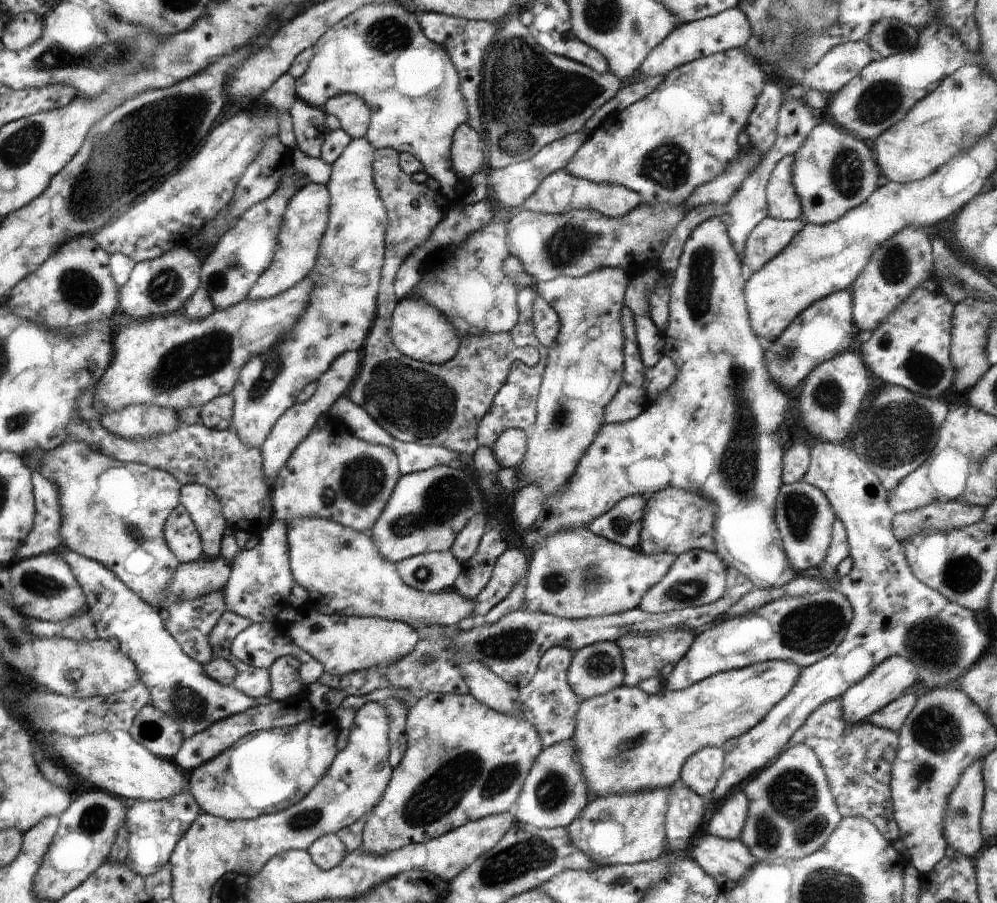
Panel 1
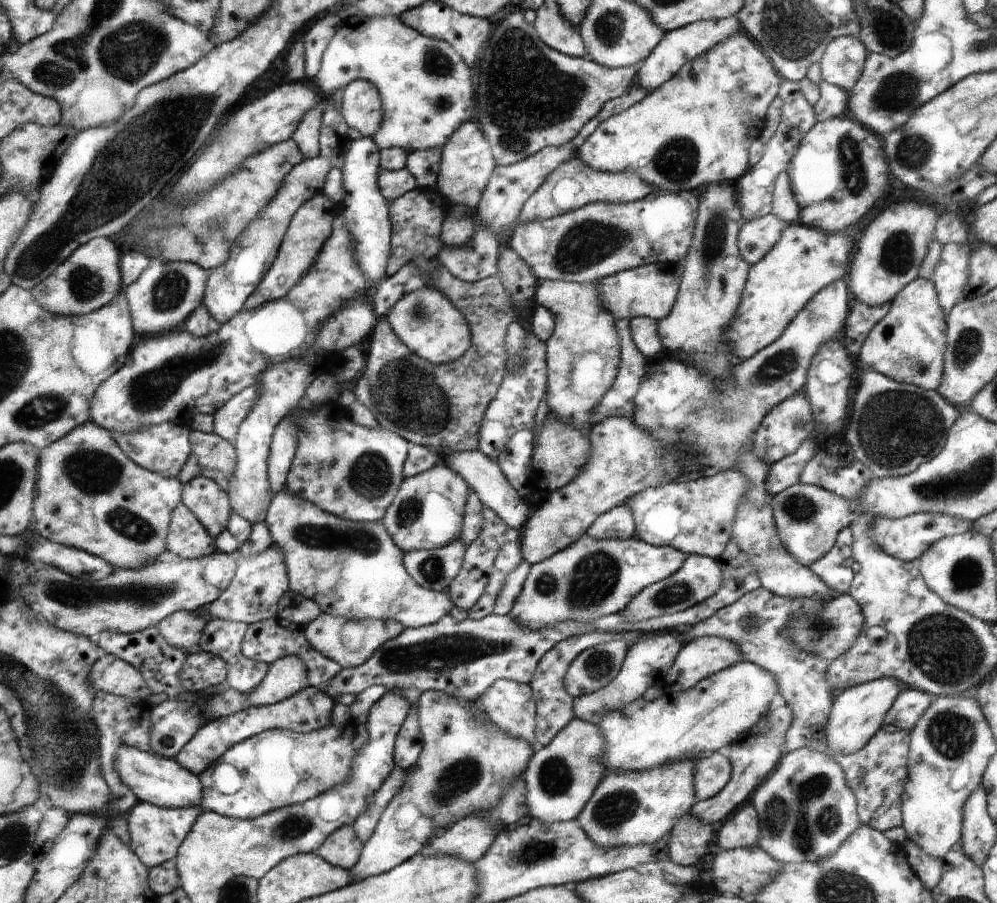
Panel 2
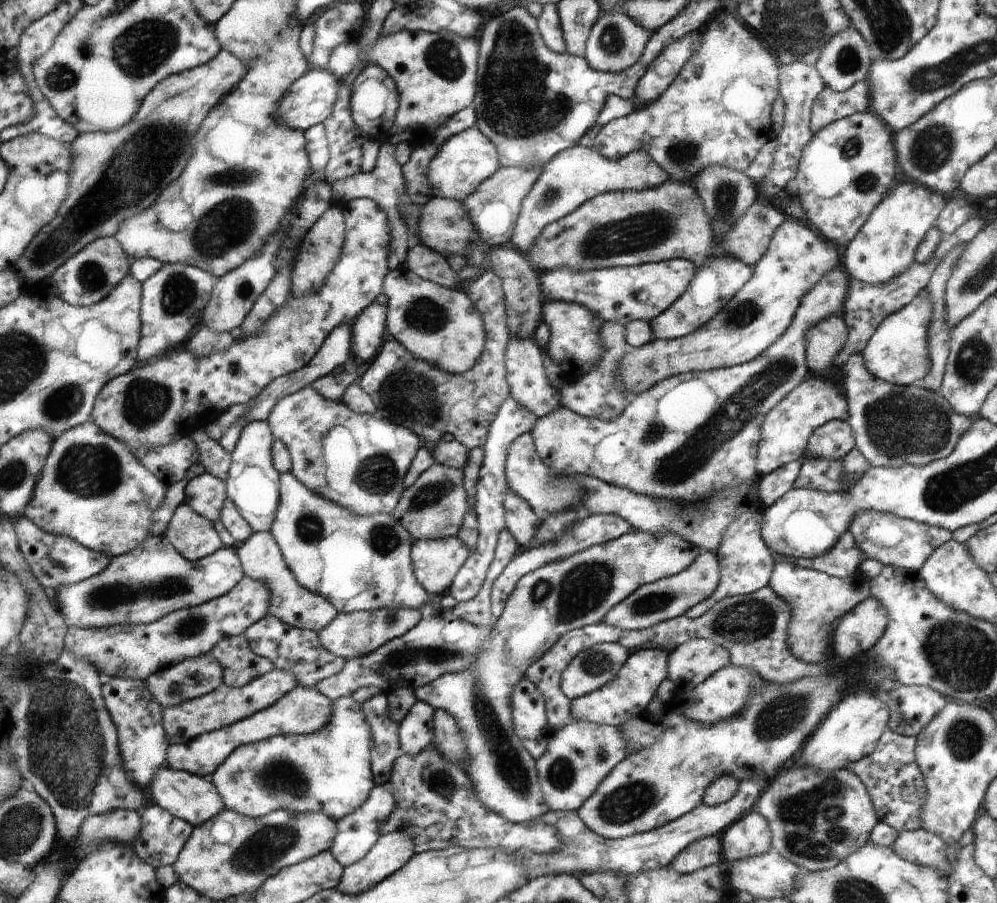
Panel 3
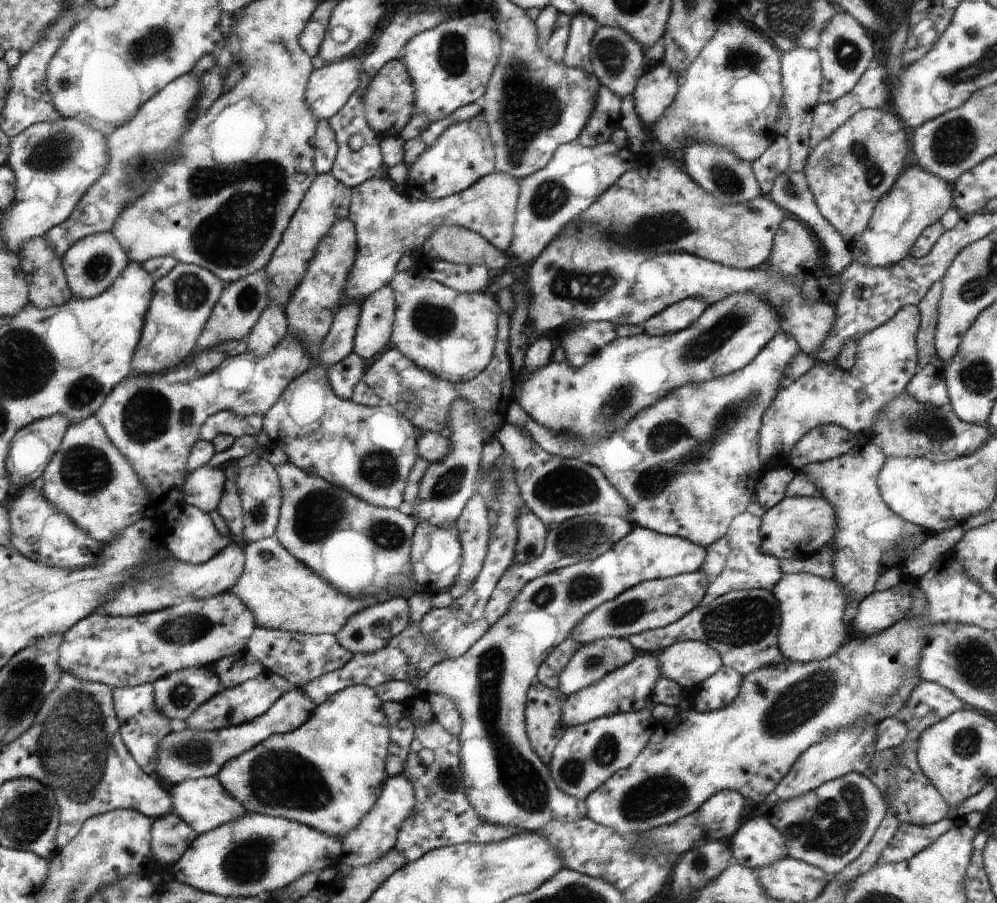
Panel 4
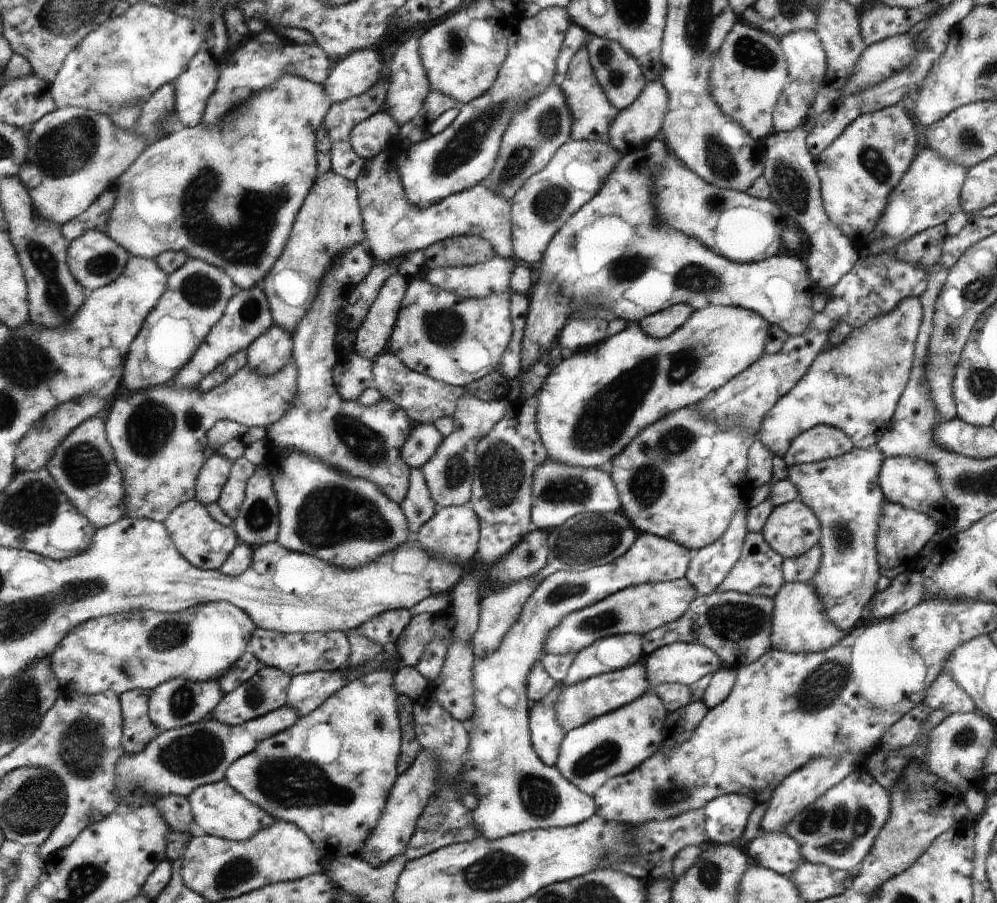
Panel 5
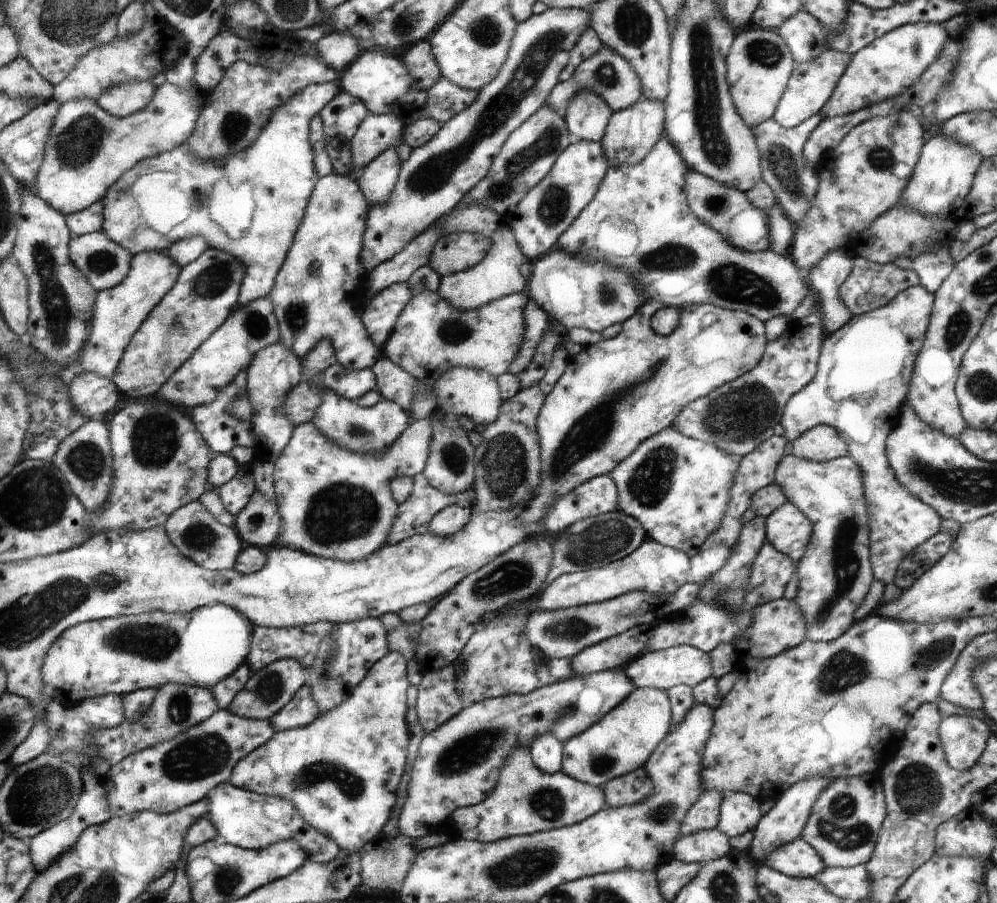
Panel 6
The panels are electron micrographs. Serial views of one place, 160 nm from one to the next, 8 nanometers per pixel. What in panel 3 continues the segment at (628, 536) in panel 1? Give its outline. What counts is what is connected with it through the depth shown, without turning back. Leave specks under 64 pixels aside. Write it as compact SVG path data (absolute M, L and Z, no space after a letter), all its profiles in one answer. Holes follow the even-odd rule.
M599 514L599 515L584 515L580 518L572 529L569 530L565 536L558 537L556 541L546 541L540 546L532 549L521 550L516 557L513 558L510 565L502 572L501 576L493 582L491 589L492 598L492 615L494 620L502 614L505 608L505 602L512 594L513 590L517 588L517 582L521 580L525 574L532 573L533 570L539 569L548 563L553 563L562 559L567 559L573 554L589 549L591 546L599 545L615 538L622 537L624 534L630 532L632 526L626 519L615 514Z

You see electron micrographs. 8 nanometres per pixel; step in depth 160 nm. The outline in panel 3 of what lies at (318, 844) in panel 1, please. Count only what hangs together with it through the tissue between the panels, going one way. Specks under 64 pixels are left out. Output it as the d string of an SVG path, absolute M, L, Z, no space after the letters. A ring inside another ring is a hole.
M388 782L385 785L374 785L368 800L360 809L347 814L344 818L337 821L337 834L334 836L333 845L330 852L334 858L343 866L347 867L364 858L369 850L380 840L380 828L382 824L390 818L390 814L396 808L396 800L392 795L392 787Z

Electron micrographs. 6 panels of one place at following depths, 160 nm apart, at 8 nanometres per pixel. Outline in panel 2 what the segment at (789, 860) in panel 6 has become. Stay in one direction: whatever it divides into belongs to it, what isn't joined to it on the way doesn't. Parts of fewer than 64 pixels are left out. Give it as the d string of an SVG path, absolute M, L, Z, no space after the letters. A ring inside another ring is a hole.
M750 800L716 828L715 847L721 850L752 847L760 840L760 816Z

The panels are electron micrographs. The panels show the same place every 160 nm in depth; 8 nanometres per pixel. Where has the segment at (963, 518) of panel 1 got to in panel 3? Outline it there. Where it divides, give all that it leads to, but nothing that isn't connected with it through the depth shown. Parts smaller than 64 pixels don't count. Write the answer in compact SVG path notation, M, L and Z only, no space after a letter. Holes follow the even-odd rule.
M861 510L849 526L848 533L853 534L864 560L871 558L879 560L883 565L895 565L915 571L921 569L924 561L935 548L953 538L952 533L946 529L931 527L877 510Z

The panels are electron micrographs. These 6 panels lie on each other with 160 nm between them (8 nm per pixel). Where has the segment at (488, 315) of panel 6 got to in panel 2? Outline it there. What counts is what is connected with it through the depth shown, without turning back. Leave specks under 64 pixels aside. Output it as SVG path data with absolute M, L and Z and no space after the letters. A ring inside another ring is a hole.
M424 284L422 289L414 290L402 296L386 316L396 336L413 354L427 362L440 365L455 362L463 357L472 345L472 332L469 322L453 302L436 290L432 285Z

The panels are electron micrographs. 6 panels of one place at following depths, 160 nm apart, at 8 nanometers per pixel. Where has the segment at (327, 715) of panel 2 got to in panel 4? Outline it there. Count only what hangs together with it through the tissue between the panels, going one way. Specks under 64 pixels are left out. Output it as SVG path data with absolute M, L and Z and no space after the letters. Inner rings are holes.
M292 688L278 698L268 712L244 725L220 730L198 730L176 725L174 730L159 740L152 776L169 788L188 779L216 777L229 761L240 757L254 745L260 745L273 735L286 734L306 724L316 713L316 708L317 704L303 690Z

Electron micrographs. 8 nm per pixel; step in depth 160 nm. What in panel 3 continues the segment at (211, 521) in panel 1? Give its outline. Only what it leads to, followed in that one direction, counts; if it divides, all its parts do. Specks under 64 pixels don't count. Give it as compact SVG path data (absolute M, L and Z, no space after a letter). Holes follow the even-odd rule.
M205 472L197 477L189 477L189 483L184 489L183 502L204 518L212 522L218 521L227 501L227 490L225 481Z

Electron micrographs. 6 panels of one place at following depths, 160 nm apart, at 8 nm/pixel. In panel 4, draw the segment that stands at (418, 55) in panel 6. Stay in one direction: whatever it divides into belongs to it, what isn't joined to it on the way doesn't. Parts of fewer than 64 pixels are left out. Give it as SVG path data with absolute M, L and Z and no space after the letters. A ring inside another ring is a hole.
M401 58L392 59L370 81L365 92L365 115L369 125L382 136L399 134L416 113L416 94L409 71Z

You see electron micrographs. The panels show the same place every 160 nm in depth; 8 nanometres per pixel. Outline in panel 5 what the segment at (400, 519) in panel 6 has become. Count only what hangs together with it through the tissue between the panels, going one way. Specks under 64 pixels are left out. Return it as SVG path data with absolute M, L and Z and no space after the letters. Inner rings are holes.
M421 468L414 469L414 478L409 478L409 487L410 498L406 498L406 502L402 501L399 505L405 513L408 530L413 536L434 516L437 509Z

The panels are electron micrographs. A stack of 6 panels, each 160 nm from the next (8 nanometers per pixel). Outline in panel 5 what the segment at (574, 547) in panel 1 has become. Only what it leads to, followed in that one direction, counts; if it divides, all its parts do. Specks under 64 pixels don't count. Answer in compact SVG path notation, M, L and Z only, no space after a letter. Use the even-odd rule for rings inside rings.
M639 533L639 536L634 544L621 556L618 557L616 561L600 565L597 567L592 567L586 569L585 571L558 571L552 573L549 577L546 577L544 581L541 582L535 588L532 595L528 597L528 604L522 609L520 618L516 621L516 624L506 633L506 636L502 639L501 645L498 647L497 651L486 657L475 658L475 663L473 666L473 683L474 683L474 702L476 703L476 710L474 711L473 718L470 720L472 724L468 726L469 732L469 750L466 752L464 761L464 772L462 772L462 779L466 779L471 787L475 790L477 794L478 804L476 808L471 812L473 818L473 826L479 833L480 837L490 840L498 840L504 837L516 833L523 833L538 829L551 829L554 827L571 827L574 825L580 825L581 822L588 821L594 813L597 812L596 800L585 791L581 791L574 783L571 783L569 779L566 779L561 771L557 769L556 766L550 767L543 762L542 758L539 757L537 751L534 750L532 743L532 734L529 730L529 698L527 697L527 680L530 672L532 672L533 666L536 662L540 661L542 656L546 654L546 640L548 636L552 634L552 630L556 629L558 625L561 624L562 620L566 618L570 613L574 613L577 610L584 609L587 606L593 605L594 603L604 601L606 597L610 597L616 594L618 591L624 590L625 588L646 584L646 583L659 583L664 581L678 581L686 576L686 570L688 570L688 564L690 560L694 557L695 552L674 542L670 539L665 539L664 537L657 537L648 533Z

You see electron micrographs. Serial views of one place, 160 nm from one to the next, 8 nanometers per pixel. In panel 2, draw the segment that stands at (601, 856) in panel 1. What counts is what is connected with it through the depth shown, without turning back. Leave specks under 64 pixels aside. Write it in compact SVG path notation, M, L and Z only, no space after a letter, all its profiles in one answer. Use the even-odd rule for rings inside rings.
M690 758L638 774L609 772L590 798L577 823L597 846L607 850L656 845L687 813L691 813L698 802L694 786L694 764L696 761Z

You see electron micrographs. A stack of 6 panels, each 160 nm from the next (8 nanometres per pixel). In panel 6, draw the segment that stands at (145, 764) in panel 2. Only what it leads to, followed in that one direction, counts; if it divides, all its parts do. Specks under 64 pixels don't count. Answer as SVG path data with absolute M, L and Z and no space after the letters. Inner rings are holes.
M222 783L208 794L208 817L216 827L218 839L224 843L230 843L243 849L262 850L277 842L295 840L304 850L306 850L307 861L327 863L336 860L340 854L338 843L330 837L327 837L322 831L314 828L309 822L306 822L303 815L297 811L293 802L282 797L261 795L233 784Z

